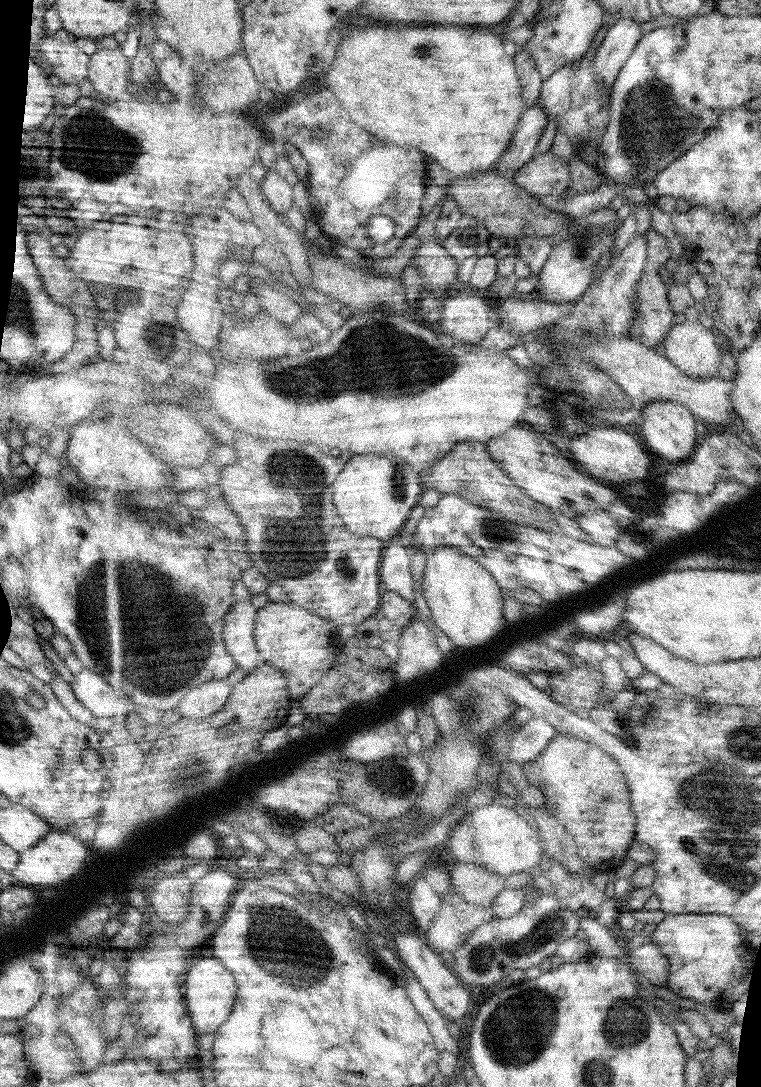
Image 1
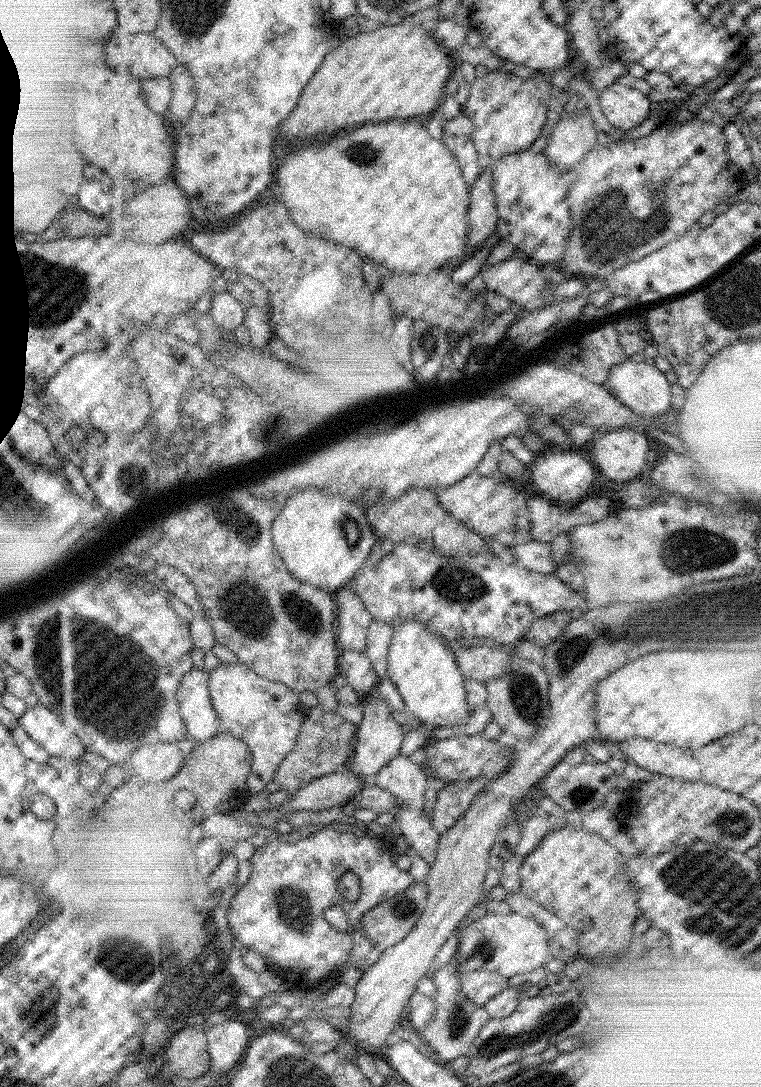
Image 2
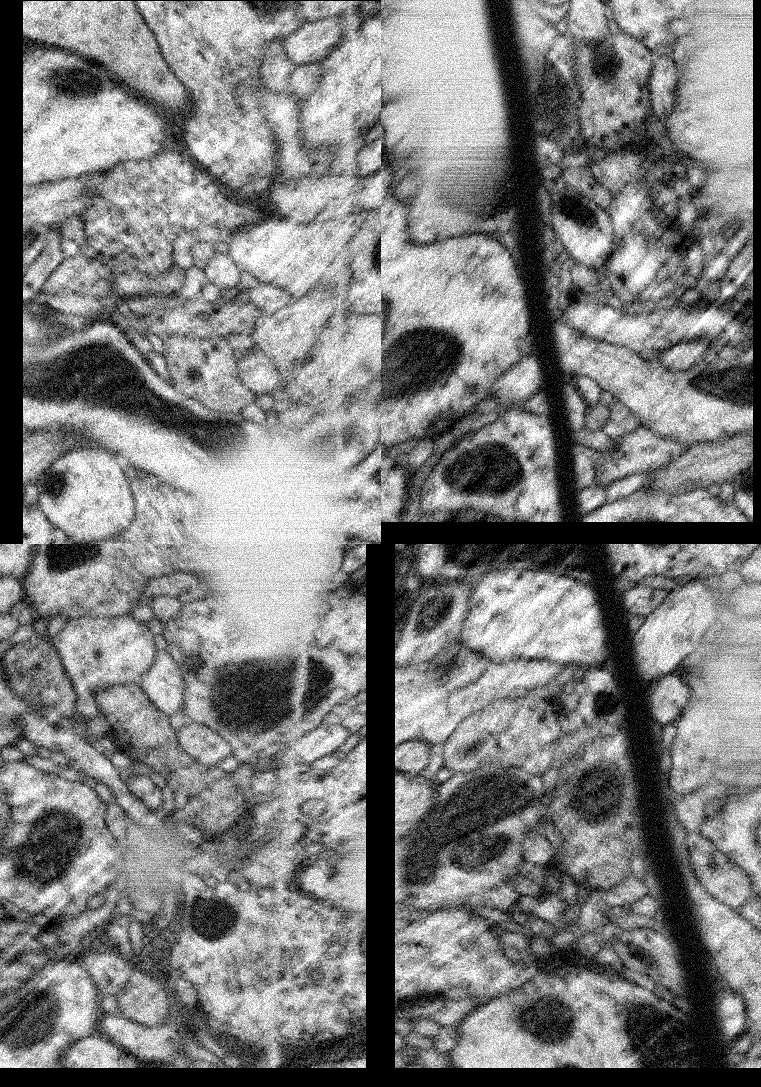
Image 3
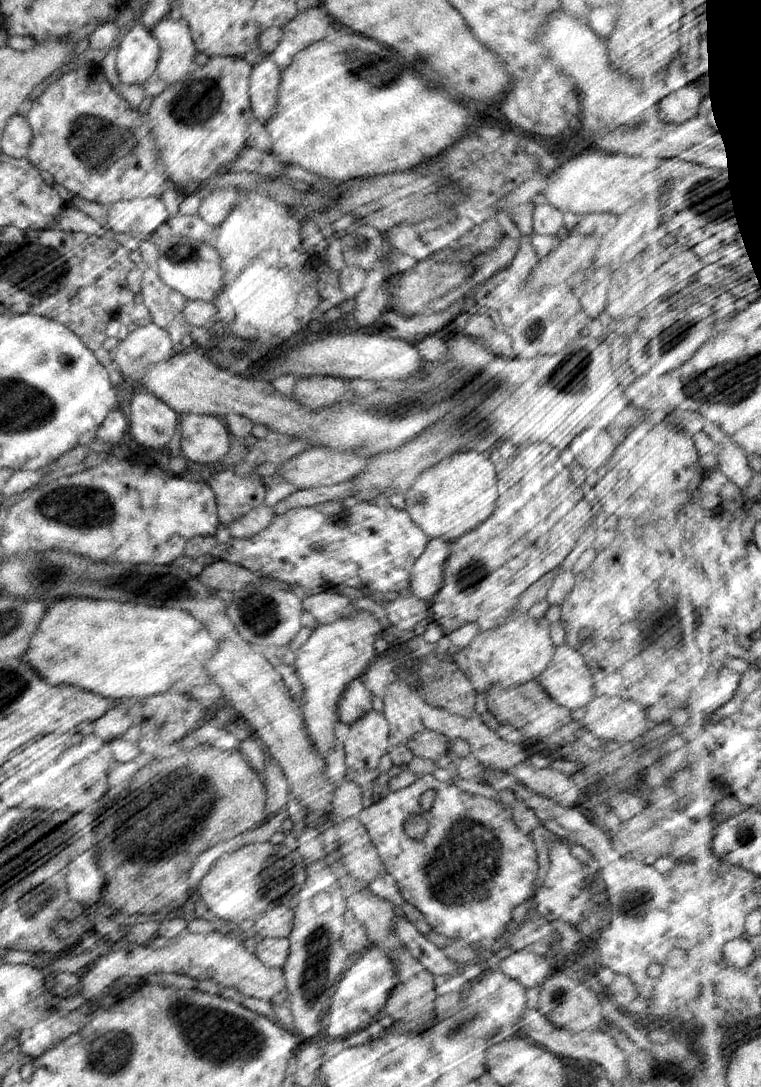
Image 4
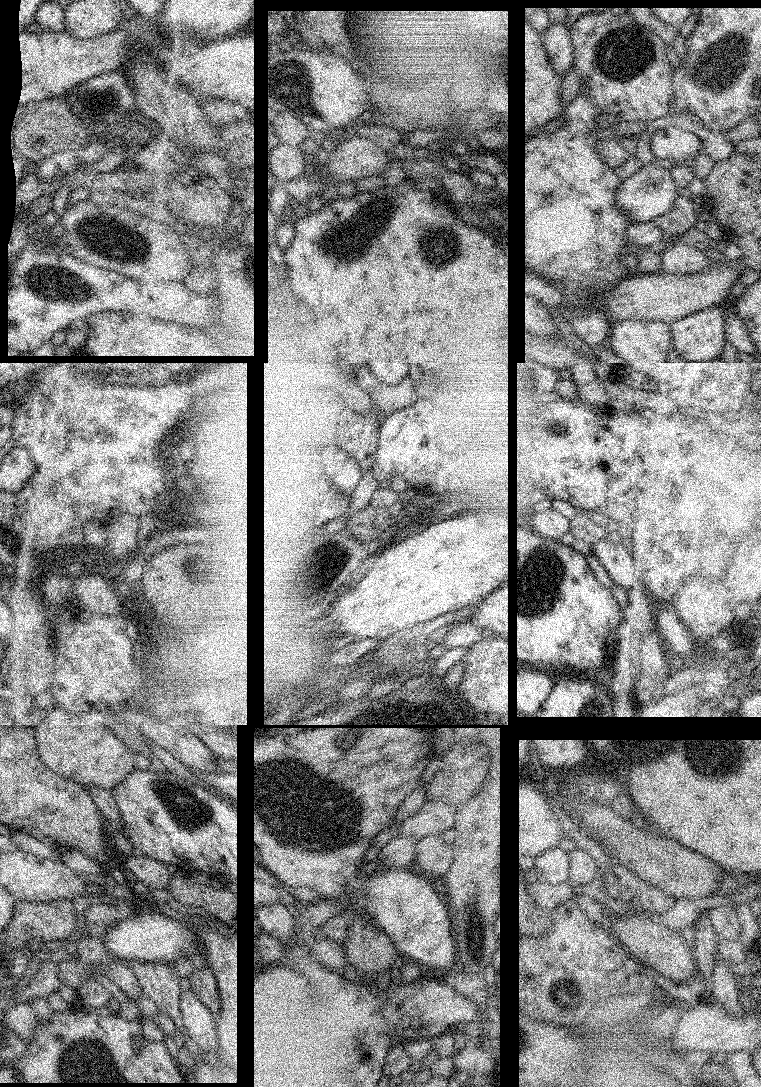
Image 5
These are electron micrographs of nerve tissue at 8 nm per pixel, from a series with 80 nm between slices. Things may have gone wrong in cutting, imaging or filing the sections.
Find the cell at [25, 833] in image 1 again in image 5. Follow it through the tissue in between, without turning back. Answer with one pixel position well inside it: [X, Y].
[526, 690]

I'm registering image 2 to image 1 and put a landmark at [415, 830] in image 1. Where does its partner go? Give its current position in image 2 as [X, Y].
[416, 952]

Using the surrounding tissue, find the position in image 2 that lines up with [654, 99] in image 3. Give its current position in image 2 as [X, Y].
[496, 204]

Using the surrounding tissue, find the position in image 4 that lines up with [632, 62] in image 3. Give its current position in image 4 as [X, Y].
[232, 86]

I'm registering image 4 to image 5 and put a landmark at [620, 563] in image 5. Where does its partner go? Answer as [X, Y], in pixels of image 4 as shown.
[716, 685]

